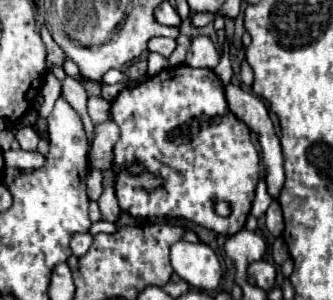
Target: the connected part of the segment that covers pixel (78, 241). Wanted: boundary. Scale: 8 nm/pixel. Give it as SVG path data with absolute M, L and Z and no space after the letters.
M75 233L71 237L71 251L73 251L73 255L77 255L77 257L85 255L87 249L91 247L91 243L93 243L93 237L89 233Z

